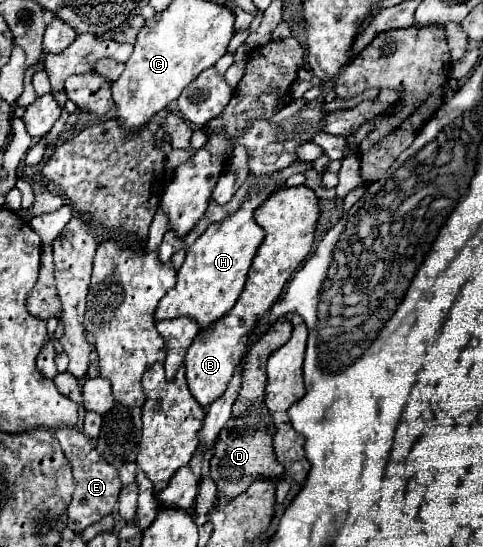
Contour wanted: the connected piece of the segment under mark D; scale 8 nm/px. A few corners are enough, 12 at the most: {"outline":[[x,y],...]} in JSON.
{"outline":[[279,318],[247,352],[211,478],[233,500],[285,474],[265,402],[269,356],[291,338]]}

